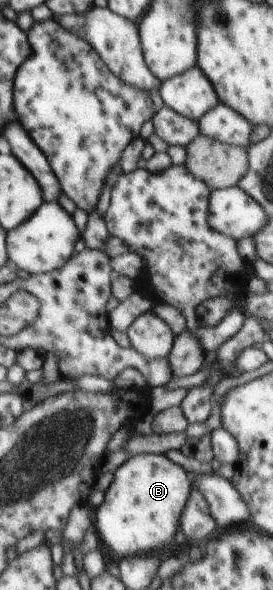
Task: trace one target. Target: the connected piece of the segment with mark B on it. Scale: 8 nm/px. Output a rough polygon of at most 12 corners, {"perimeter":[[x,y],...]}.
{"perimeter":[[158,453],[129,457],[93,512],[124,559],[169,549],[191,476]]}

